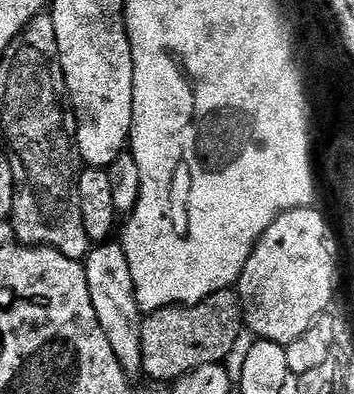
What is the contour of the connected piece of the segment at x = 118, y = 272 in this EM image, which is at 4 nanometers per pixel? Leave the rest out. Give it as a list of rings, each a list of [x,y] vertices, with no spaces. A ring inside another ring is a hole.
[[[106,241],[96,244],[85,256],[85,272],[87,273],[87,289],[91,289],[91,305],[95,305],[95,313],[99,317],[99,325],[103,325],[103,333],[107,333],[107,342],[111,345],[115,357],[121,368],[130,377],[142,374],[141,365],[143,355],[141,353],[141,324],[143,312],[135,297],[135,281],[131,281],[131,265],[127,265],[127,253],[123,253],[120,242]]]

